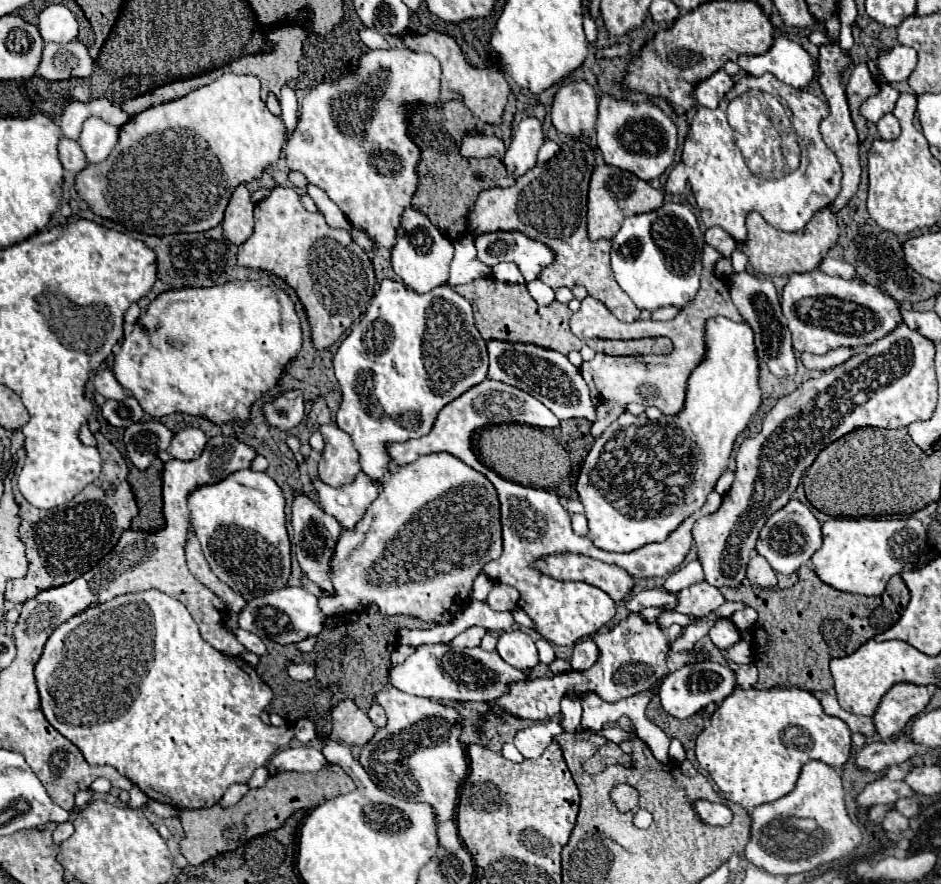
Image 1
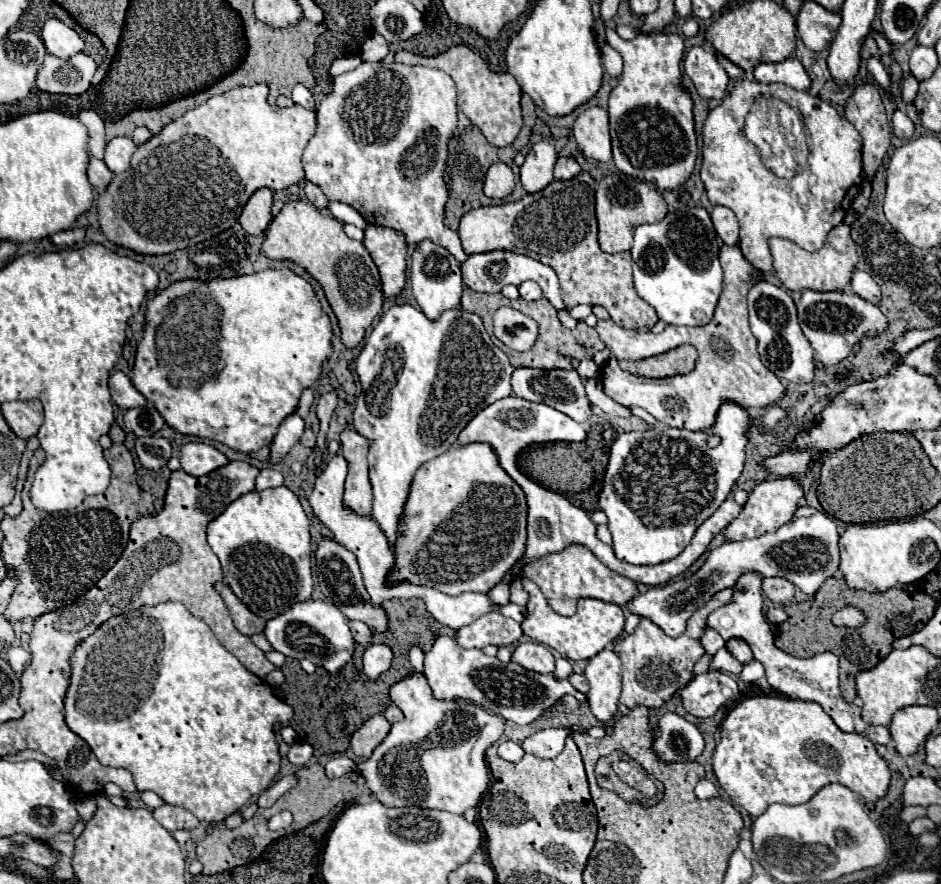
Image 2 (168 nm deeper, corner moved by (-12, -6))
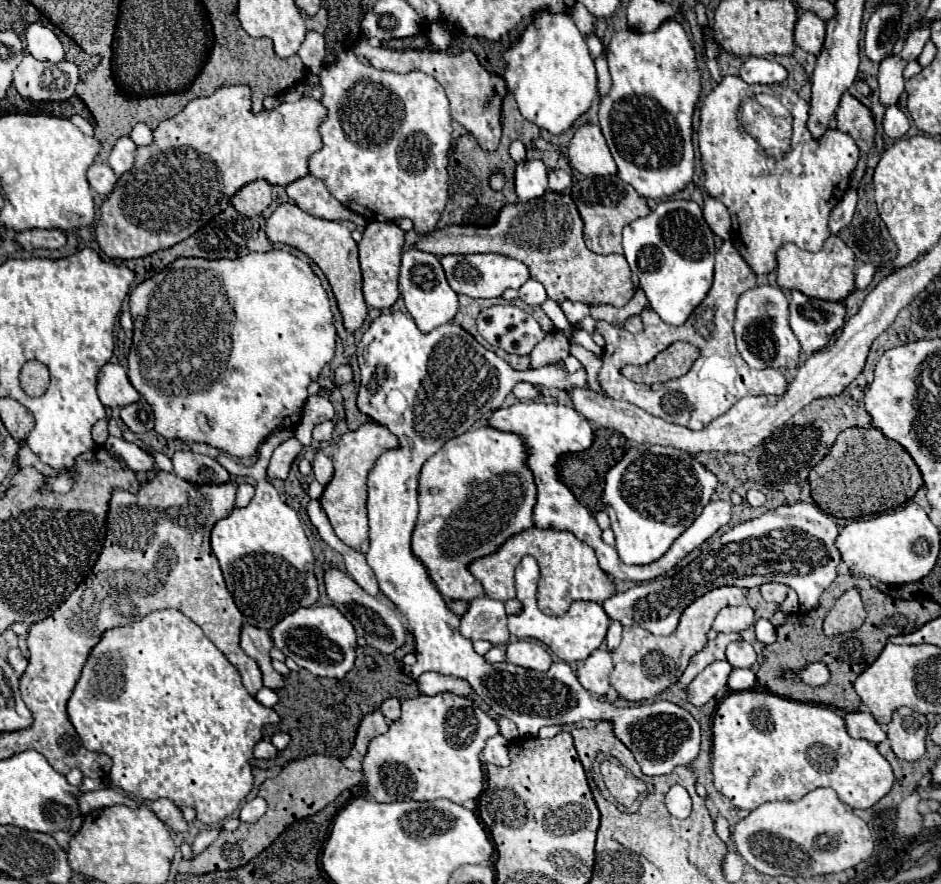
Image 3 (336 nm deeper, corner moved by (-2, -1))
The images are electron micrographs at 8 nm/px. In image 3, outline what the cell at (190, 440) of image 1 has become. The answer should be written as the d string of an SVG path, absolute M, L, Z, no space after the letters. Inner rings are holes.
M176 451L172 463L174 473L190 483L224 483L230 479L230 473L216 459L192 451Z

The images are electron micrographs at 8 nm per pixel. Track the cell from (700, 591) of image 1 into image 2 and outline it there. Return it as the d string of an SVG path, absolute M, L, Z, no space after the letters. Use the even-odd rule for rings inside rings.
M730 588L714 594L700 610L694 612L694 616L688 622L686 632L680 638L668 638L656 624L652 624L646 618L640 620L640 624L632 636L620 638L618 644L614 646L620 660L622 660L622 666L624 666L620 702L628 708L634 708L634 706L660 708L680 688L684 688L692 680L696 660L706 654L706 650L700 644L700 638L706 630L706 616L710 616L710 612L714 612L716 608L728 604L732 600L732 594L734 592Z

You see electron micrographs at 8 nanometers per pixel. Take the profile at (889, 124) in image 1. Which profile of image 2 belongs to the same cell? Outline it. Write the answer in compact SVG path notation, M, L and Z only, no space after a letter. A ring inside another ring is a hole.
M894 112L894 116L892 116L892 132L898 138L910 140L914 136L914 122L904 112Z

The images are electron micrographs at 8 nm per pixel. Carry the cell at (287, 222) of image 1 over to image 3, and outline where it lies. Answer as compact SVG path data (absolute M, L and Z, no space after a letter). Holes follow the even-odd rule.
M282 203L268 219L266 219L266 237L272 243L290 245L302 253L306 253L326 275L332 293L336 297L338 309L342 313L344 329L354 333L362 327L368 309L362 295L362 269L358 263L358 247L356 241L350 237L350 229L338 221L326 221L302 211L296 203Z

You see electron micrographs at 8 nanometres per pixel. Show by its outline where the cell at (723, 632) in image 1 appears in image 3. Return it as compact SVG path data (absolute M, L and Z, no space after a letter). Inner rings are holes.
M732 641L726 649L726 659L732 667L752 667L756 661L756 651L746 641Z

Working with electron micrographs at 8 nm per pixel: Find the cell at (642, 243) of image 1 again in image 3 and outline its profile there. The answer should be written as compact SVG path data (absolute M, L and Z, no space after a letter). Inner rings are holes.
M666 199L660 201L658 207L624 227L624 257L634 275L640 279L640 289L646 293L650 307L660 315L660 319L668 325L684 325L690 313L702 303L706 297L712 275L714 275L714 233L706 225L702 217L702 209L698 203L688 199Z

